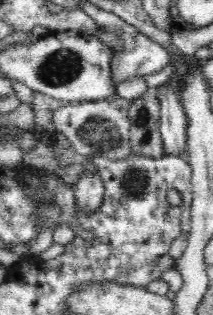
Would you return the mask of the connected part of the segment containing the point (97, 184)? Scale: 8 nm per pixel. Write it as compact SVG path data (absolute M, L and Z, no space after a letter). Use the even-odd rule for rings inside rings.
M83 168L82 173L75 184L74 193L76 203L83 214L97 212L103 204L104 184L100 174Z

